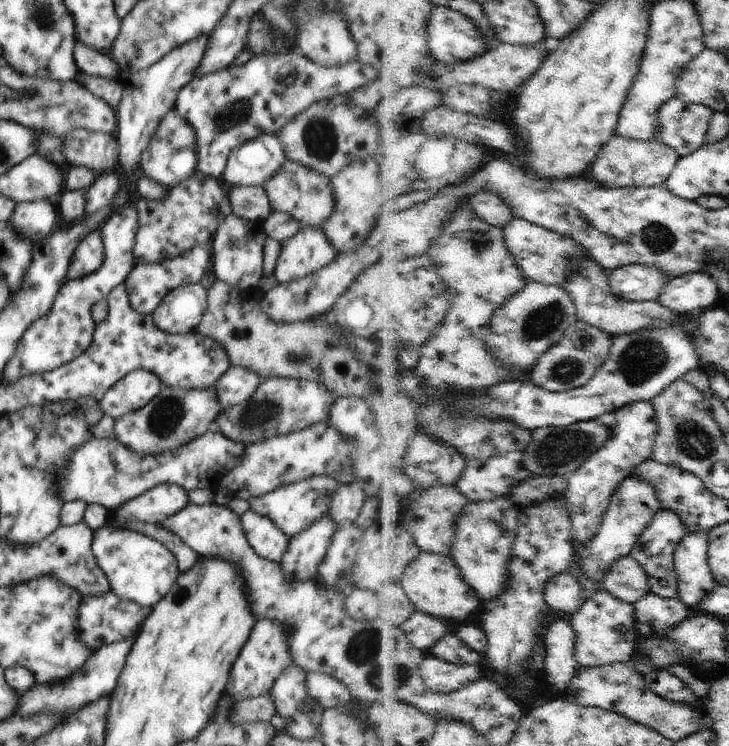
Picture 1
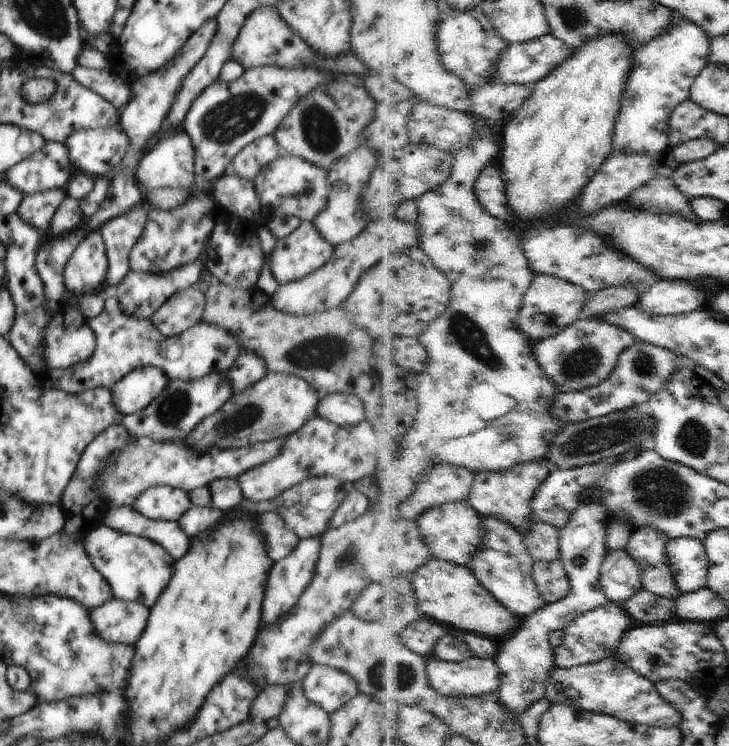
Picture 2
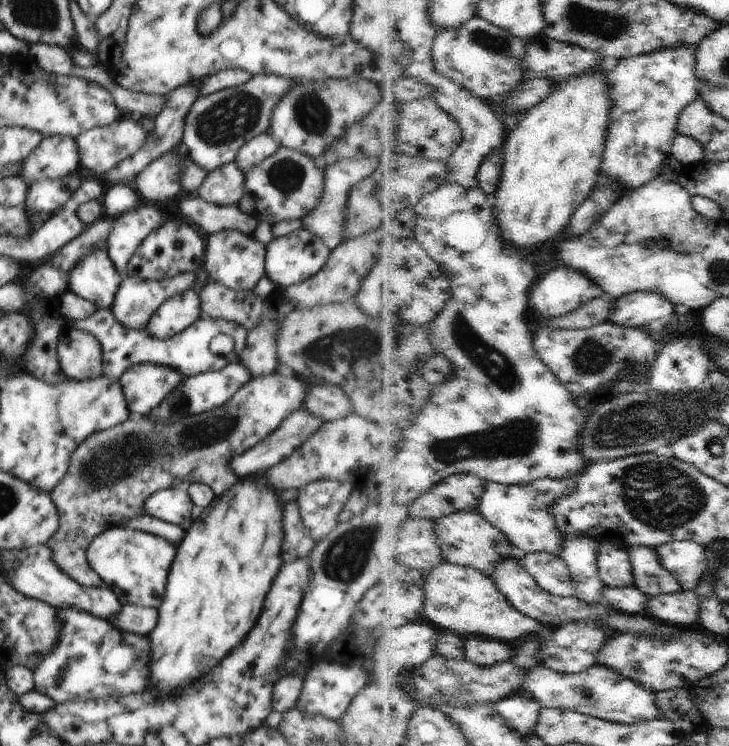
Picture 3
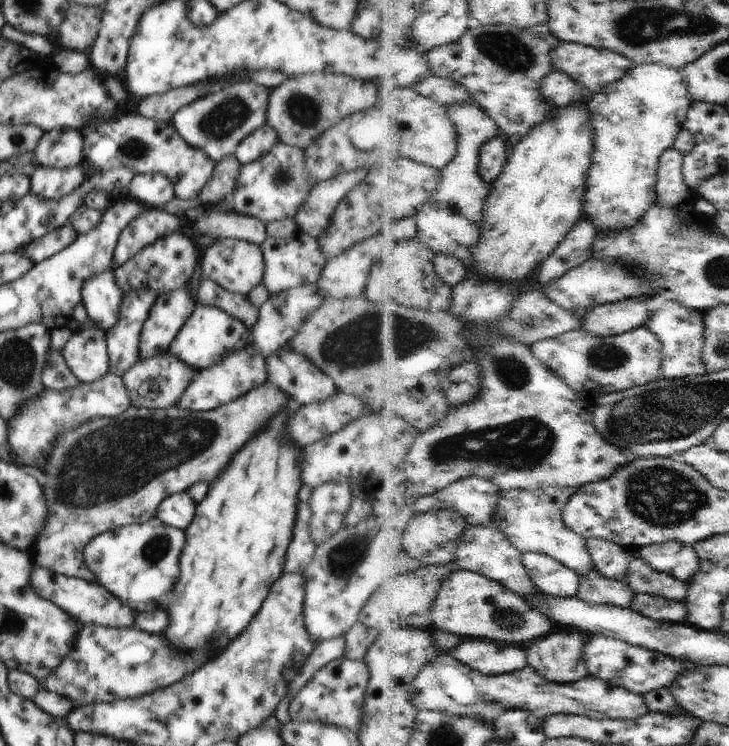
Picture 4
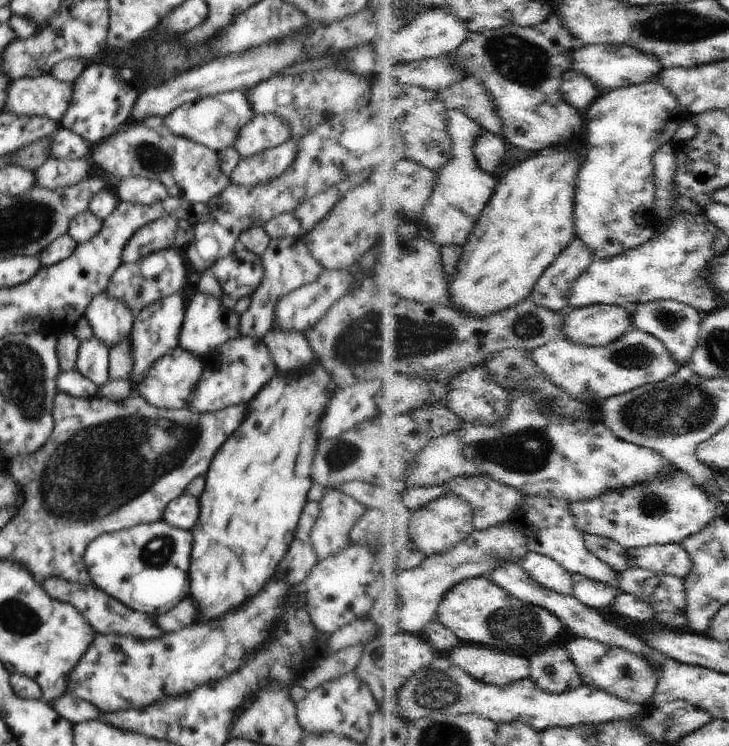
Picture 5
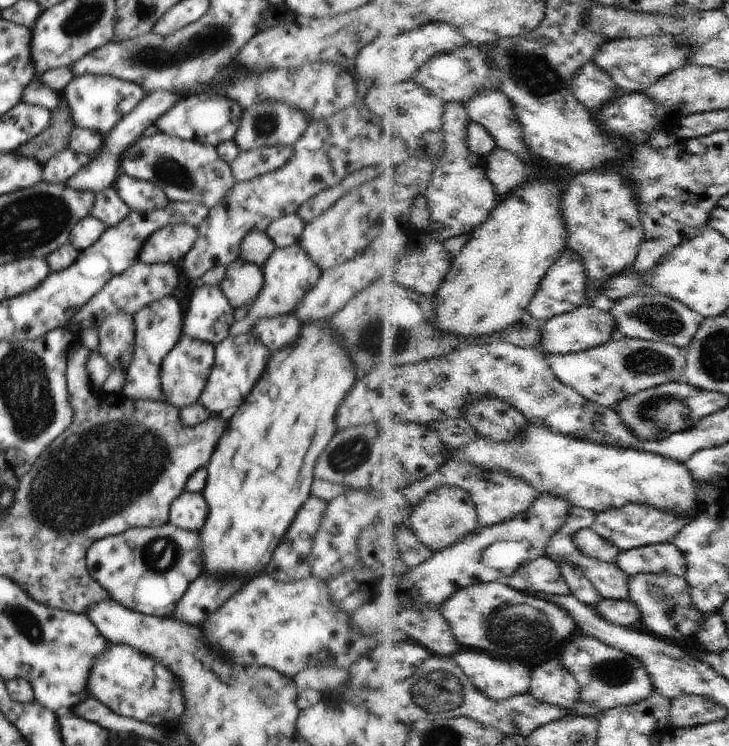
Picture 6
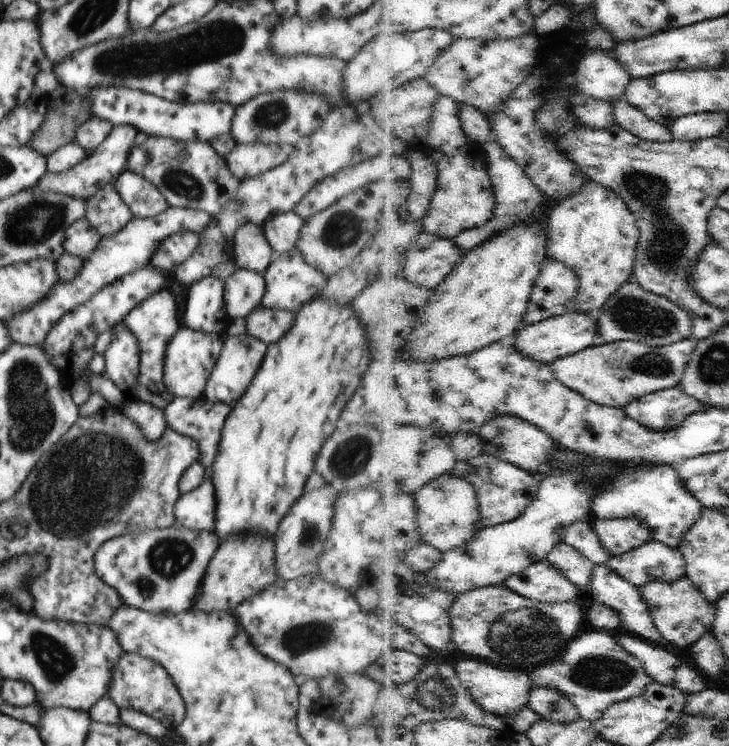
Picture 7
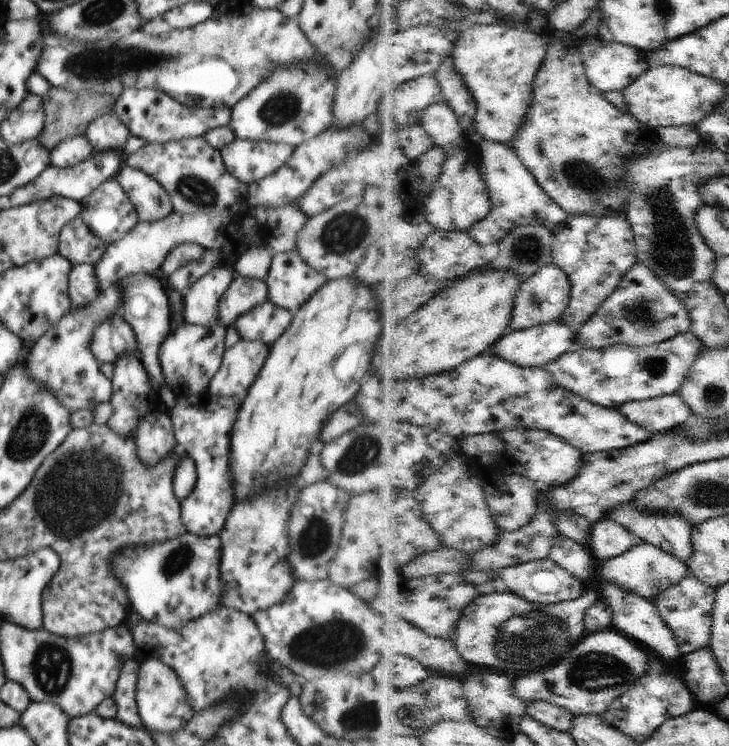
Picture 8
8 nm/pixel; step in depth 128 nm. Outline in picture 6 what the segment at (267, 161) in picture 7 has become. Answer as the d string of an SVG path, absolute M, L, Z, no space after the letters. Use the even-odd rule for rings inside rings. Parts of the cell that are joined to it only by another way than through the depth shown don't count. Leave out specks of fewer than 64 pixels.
M262 146L248 152L239 151L229 165L235 182L244 182L282 168L293 152L293 146Z

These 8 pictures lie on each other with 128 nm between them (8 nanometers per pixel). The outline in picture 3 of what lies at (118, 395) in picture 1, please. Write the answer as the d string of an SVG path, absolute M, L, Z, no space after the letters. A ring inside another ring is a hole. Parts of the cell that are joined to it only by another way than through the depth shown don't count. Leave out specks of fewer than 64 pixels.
M144 362L124 370L119 382L129 412L149 414L183 379L182 374L170 366Z

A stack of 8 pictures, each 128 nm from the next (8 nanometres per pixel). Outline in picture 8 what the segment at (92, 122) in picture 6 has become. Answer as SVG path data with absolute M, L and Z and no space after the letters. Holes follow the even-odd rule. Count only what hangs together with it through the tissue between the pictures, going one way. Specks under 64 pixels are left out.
M129 88L115 97L115 116L126 125L131 136L136 136L144 144L166 144L172 141L181 141L188 137L203 137L209 130L229 126L231 121L231 108L221 106L216 108L190 108L180 104L170 95L154 88Z

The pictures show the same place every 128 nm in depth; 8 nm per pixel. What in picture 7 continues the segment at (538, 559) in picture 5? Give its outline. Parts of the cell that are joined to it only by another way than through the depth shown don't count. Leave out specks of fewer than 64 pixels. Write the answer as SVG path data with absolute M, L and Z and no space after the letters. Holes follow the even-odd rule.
M548 559L510 577L504 586L526 598L545 603L577 603L583 593L580 586Z

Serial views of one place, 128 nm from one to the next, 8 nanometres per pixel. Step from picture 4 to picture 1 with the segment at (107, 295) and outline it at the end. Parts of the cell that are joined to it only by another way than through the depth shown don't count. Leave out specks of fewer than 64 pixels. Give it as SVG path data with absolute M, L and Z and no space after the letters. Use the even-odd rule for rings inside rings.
M96 228L88 236L80 240L72 254L71 262L67 270L67 278L76 280L94 274L104 262L104 246L101 240L101 230Z

